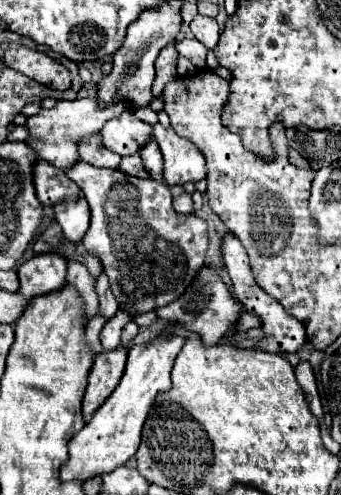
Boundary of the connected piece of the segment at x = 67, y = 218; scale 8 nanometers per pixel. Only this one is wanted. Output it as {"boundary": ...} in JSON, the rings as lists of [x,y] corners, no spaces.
{"boundary":[[[82,193],[78,199],[66,199],[66,201],[56,203],[54,213],[56,213],[56,219],[58,219],[64,235],[70,241],[76,243],[86,235],[88,223],[90,223],[90,207]]]}

